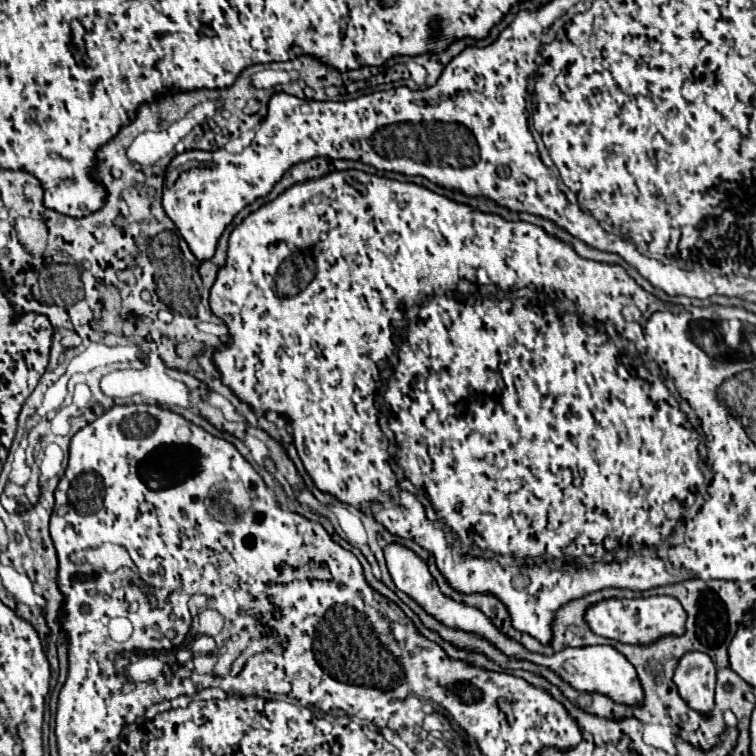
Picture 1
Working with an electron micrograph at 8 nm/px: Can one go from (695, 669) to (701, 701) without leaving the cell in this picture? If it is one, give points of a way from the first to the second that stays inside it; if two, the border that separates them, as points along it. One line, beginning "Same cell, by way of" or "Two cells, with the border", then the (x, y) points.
Same cell, by way of (697, 685)

